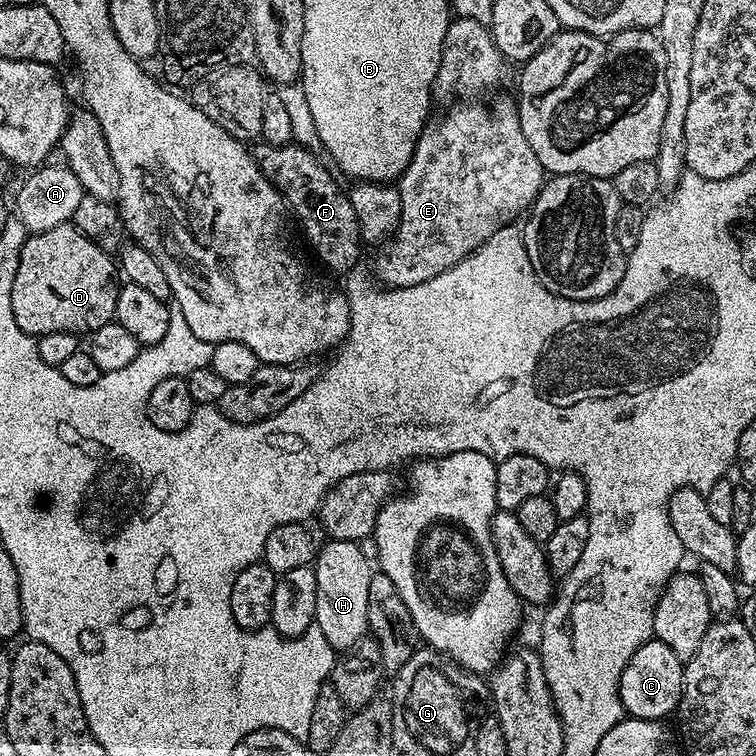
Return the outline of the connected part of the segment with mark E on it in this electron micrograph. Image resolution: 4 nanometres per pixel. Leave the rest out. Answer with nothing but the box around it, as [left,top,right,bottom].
[375,100,546,288]

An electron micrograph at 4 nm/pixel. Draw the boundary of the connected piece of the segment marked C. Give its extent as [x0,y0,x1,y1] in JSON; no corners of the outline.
[620,638,685,721]

